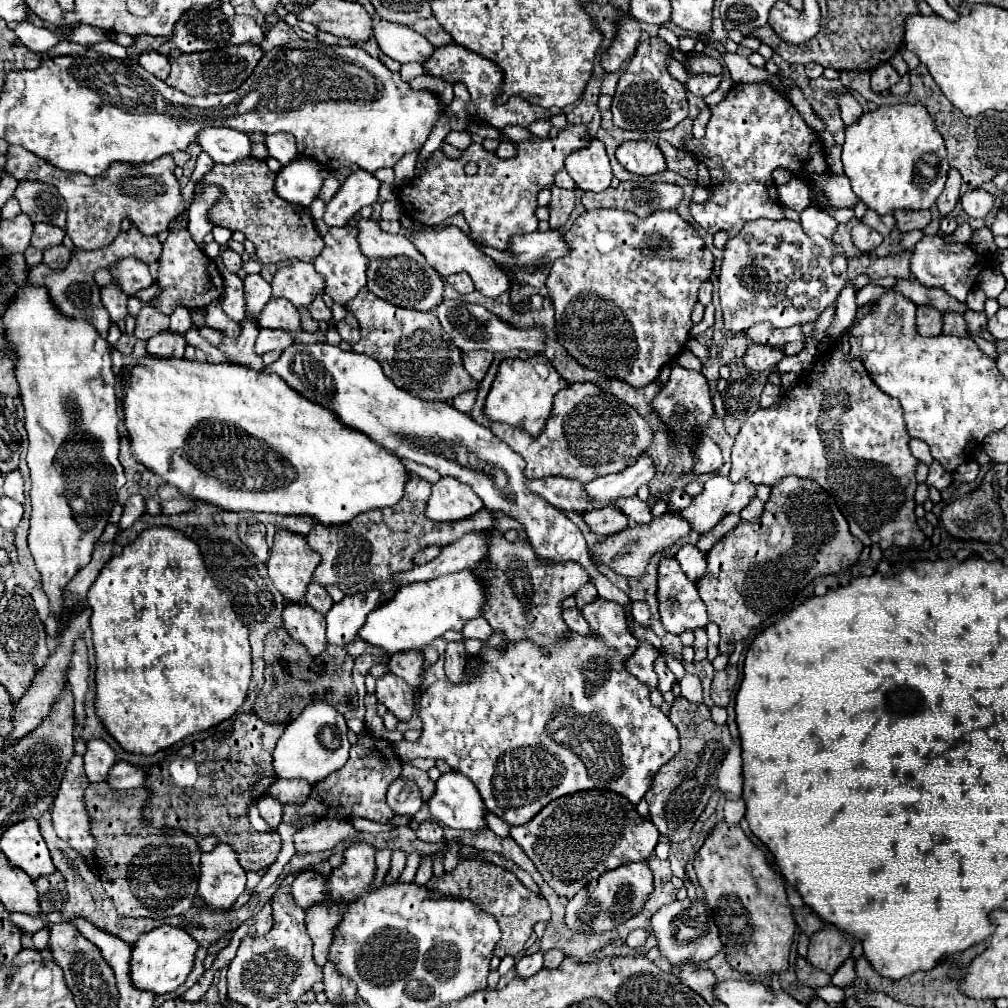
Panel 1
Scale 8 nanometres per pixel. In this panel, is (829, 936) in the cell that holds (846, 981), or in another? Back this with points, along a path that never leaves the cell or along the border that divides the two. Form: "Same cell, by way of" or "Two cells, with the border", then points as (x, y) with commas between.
Two cells, with the border (831, 976), (835, 975), (835, 972), (839, 970), (839, 968), (849, 958), (851, 958)

